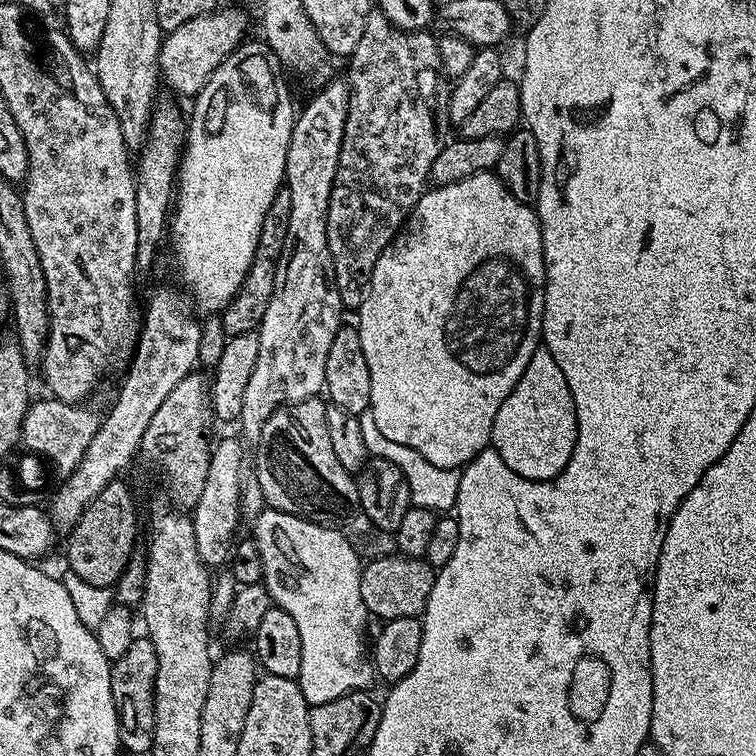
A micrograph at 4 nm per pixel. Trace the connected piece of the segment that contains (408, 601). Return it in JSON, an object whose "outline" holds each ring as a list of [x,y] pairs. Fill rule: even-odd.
{"outline":[[[393,555],[380,556],[369,563],[367,561],[361,569],[359,580],[363,604],[366,605],[369,615],[375,619],[382,618],[381,621],[384,622],[394,618],[423,615],[436,573],[424,559]]]}

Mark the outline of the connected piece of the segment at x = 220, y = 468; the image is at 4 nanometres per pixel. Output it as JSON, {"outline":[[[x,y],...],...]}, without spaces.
{"outline":[[[228,436],[213,445],[209,456],[211,460],[206,472],[205,489],[192,509],[191,518],[199,558],[208,567],[215,568],[222,563],[225,565],[231,557],[236,524],[240,522],[239,500],[244,481],[244,448],[238,439]]]}

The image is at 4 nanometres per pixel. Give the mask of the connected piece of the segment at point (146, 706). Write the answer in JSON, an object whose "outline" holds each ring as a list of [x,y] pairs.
{"outline":[[[133,638],[126,652],[111,661],[110,690],[114,694],[114,706],[120,727],[120,747],[127,752],[151,753],[154,742],[154,682],[158,674],[158,654],[152,641]]]}

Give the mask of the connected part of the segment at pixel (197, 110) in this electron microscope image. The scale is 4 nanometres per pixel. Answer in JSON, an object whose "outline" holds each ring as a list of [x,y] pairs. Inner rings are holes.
{"outline":[[[263,42],[257,44],[241,43],[231,54],[225,58],[214,70],[214,74],[204,84],[195,97],[196,104],[190,108],[190,119],[186,124],[186,145],[182,150],[182,159],[178,164],[178,187],[174,192],[174,211],[170,216],[170,244],[172,240],[172,256],[176,259],[176,272],[184,283],[186,291],[192,295],[192,300],[201,308],[204,314],[220,314],[228,303],[238,294],[238,286],[246,278],[250,270],[250,262],[254,262],[254,250],[258,246],[258,238],[262,234],[262,222],[266,222],[266,210],[270,210],[270,202],[274,202],[274,194],[282,191],[285,183],[284,171],[286,170],[286,150],[290,146],[290,134],[292,133],[292,122],[294,119],[294,108],[292,112],[292,96],[288,93],[288,84],[284,81],[286,69],[280,59],[270,50],[270,46]]]}

